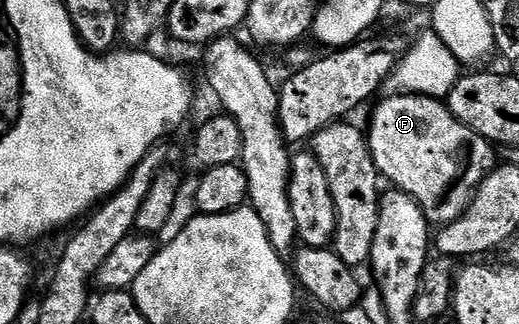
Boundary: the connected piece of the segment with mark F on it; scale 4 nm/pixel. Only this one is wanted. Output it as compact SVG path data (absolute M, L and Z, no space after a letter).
M391 92L388 95L388 98L380 97L374 103L376 106L371 114L371 127L365 130L375 167L386 181L387 178L391 181L390 185L394 189L405 192L414 200L428 223L436 227L445 226L467 210L475 198L475 189L483 183L484 176L495 169L496 147L473 132L473 128L461 124L461 120L453 116L446 101L429 98L426 94Z

